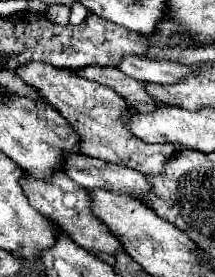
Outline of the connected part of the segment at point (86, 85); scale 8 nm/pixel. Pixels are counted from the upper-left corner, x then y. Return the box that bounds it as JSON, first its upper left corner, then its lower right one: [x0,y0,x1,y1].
[16,62,180,174]

